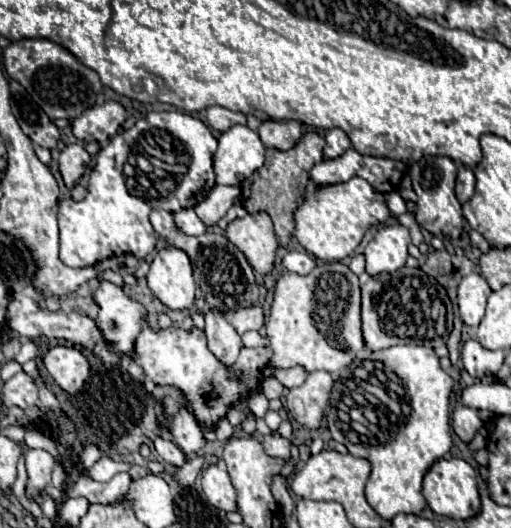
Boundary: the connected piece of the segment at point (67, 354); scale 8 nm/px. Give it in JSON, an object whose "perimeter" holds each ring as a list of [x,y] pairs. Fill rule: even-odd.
{"perimeter":[[[54,344],[44,354],[44,366],[52,380],[68,394],[76,394],[90,376],[88,358],[74,346]]]}

